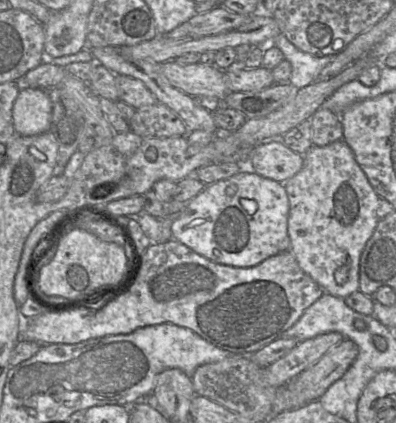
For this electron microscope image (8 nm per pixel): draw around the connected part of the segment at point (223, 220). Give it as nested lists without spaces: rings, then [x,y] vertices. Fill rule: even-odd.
[[[244,168],[228,179],[206,185],[180,212],[171,230],[174,240],[213,262],[234,267],[253,267],[290,249],[288,217],[289,200],[284,183]],[[242,198],[256,201],[256,213],[245,211],[240,204]]]

